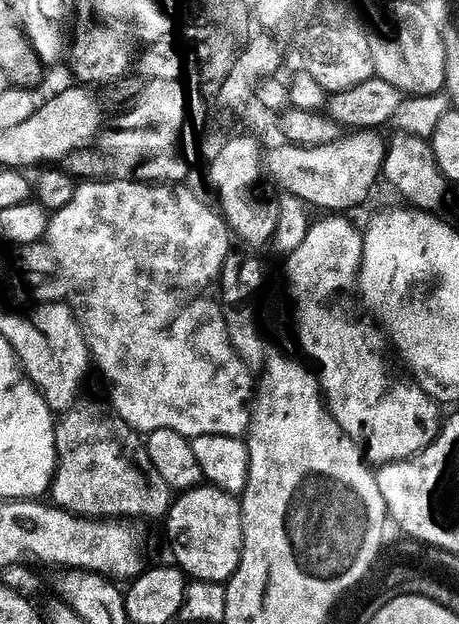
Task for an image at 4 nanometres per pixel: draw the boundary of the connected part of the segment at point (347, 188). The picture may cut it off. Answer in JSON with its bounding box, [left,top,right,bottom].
[272,131,389,214]

